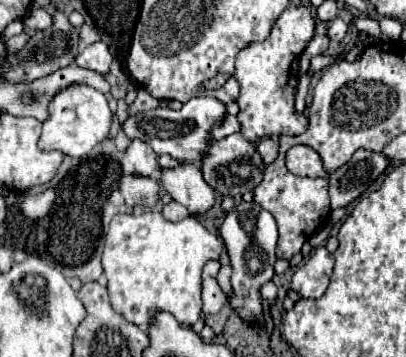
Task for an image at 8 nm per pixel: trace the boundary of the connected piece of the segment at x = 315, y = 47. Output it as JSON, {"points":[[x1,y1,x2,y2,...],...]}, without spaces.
{"points":[[313,36,313,40,309,42,309,46,307,46,307,50,305,50,305,54,301,56,301,72,307,72,309,70,309,60,313,58,313,56,317,56,317,54,325,54,325,50,327,50,327,46,329,46,329,38,327,36]]}

